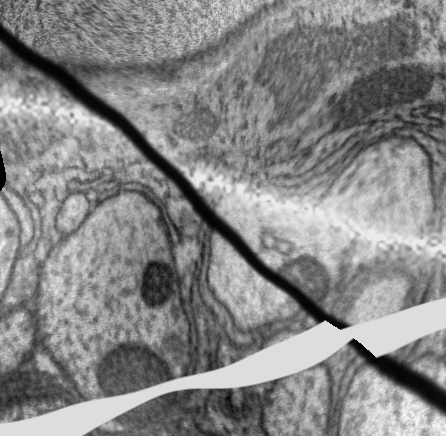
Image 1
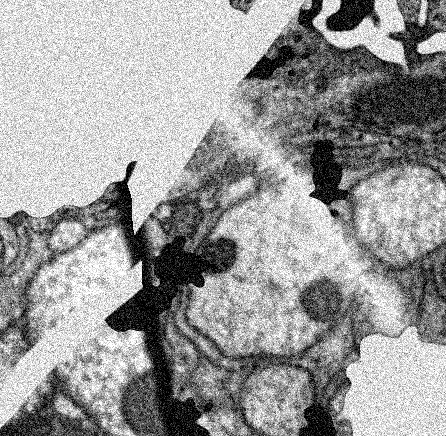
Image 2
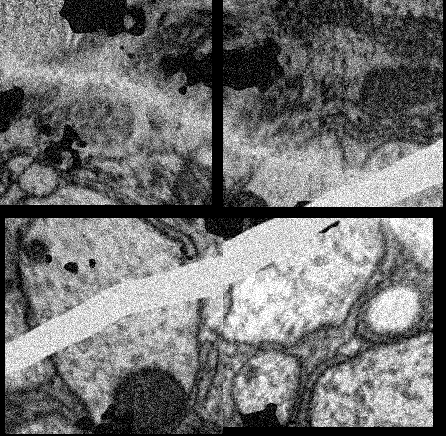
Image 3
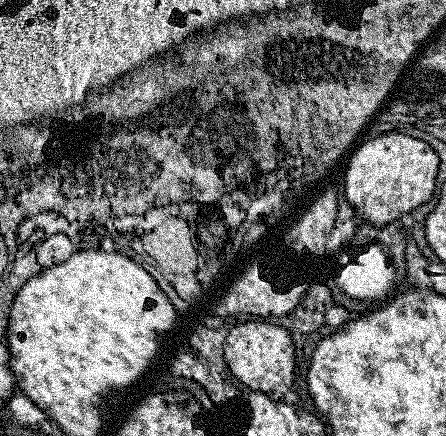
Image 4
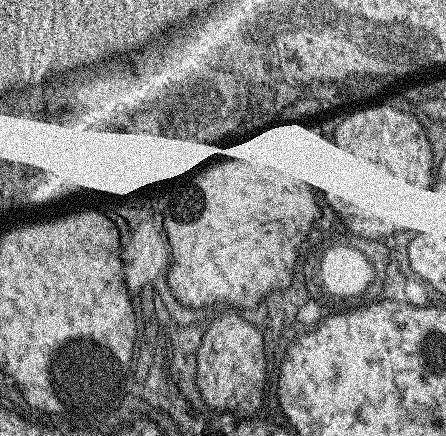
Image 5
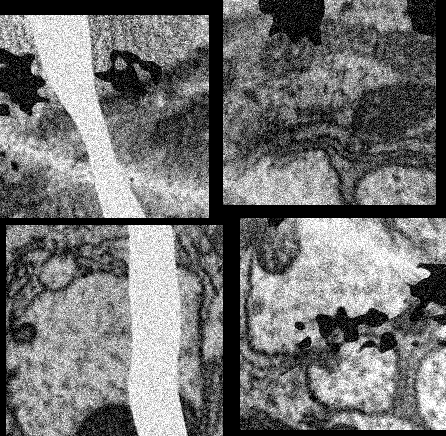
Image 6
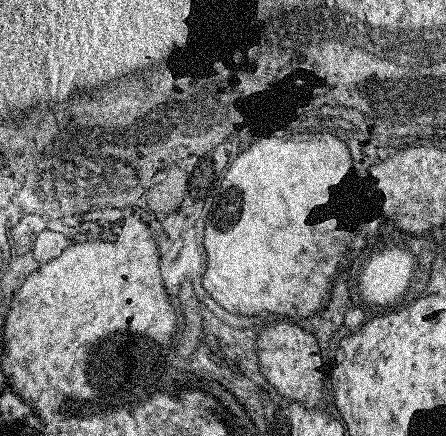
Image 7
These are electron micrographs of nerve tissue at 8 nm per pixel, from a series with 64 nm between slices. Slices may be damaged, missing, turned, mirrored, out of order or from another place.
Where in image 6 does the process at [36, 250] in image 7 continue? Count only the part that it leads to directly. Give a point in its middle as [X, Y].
[57, 273]

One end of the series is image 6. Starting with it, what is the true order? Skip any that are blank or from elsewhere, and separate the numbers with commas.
6, 3, 5, 7, 4, 2, 1

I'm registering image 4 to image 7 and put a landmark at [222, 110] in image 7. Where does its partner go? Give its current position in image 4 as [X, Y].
[234, 144]

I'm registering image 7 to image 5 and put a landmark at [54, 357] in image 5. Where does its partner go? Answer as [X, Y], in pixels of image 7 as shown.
[93, 348]

